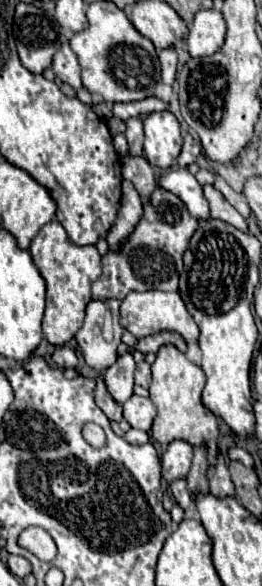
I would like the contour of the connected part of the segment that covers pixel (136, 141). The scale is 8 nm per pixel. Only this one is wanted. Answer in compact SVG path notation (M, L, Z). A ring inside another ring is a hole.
M128 119L126 121L126 139L128 139L128 147L130 147L130 155L132 157L142 157L142 141L144 141L144 133L142 133L142 121L136 119Z

